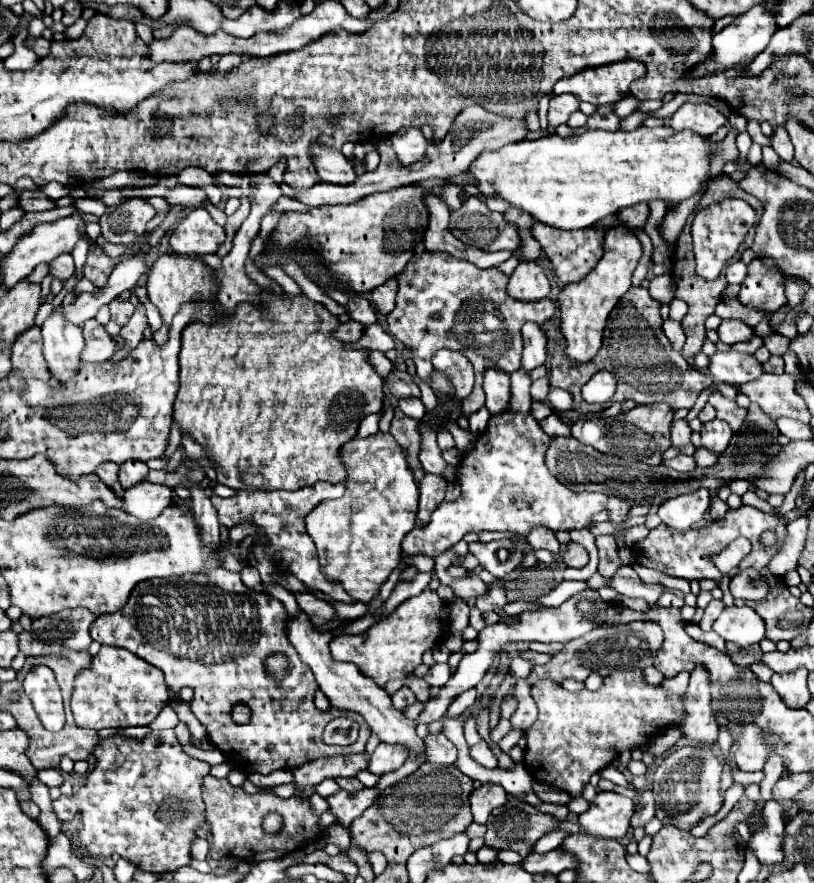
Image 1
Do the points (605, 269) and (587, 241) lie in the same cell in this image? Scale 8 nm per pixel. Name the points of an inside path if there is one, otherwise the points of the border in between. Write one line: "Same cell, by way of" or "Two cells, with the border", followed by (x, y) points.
Two cells, with the border (562, 285), (583, 280), (584, 276), (596, 266), (599, 257), (602, 257), (603, 254), (602, 246), (606, 228)

